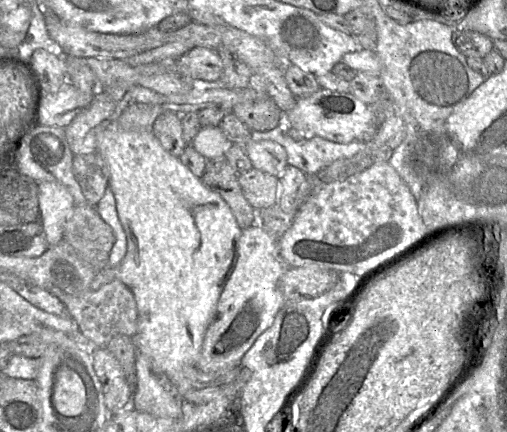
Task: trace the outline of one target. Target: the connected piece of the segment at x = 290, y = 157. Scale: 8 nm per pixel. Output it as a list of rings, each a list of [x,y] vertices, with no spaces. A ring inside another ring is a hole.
[[[283,126],[260,132],[251,131],[251,142],[269,140],[278,143],[286,152],[287,164],[302,171],[308,178],[316,175],[336,160],[357,154],[365,145],[363,142],[336,143],[321,137],[294,141]]]

